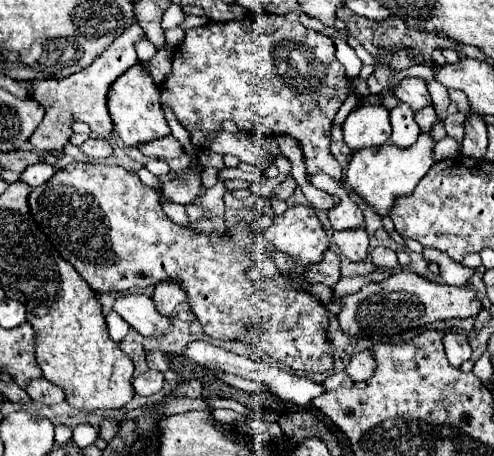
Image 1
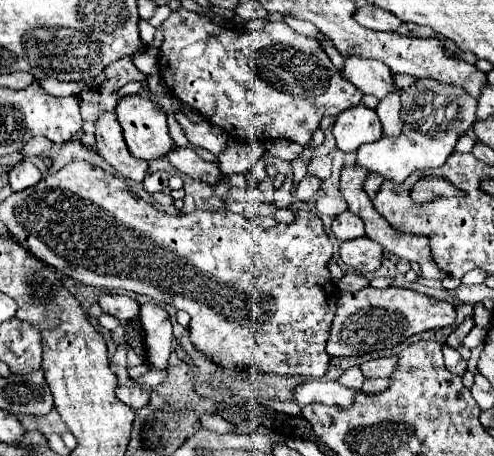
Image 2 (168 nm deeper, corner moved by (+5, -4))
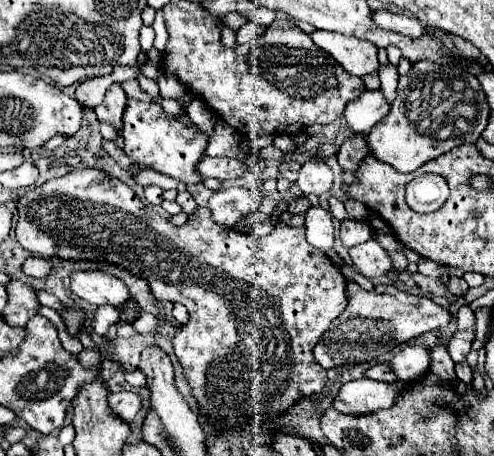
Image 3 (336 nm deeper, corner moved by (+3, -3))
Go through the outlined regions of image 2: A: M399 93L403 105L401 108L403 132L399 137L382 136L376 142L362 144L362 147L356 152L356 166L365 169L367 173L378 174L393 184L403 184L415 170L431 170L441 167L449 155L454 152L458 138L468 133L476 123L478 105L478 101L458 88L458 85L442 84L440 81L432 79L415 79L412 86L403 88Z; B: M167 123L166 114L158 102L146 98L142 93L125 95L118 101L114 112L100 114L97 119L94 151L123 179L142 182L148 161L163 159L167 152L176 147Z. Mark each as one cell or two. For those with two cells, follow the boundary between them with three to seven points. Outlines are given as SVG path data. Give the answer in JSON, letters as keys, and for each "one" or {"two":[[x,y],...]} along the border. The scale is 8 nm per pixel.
{"A":"one","B":{"two":[[114,112],[127,150],[136,158],[147,161]]}}

